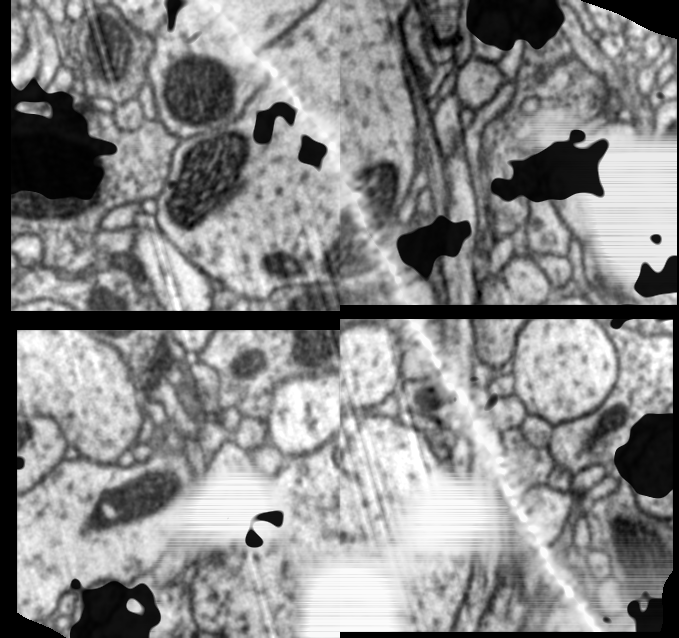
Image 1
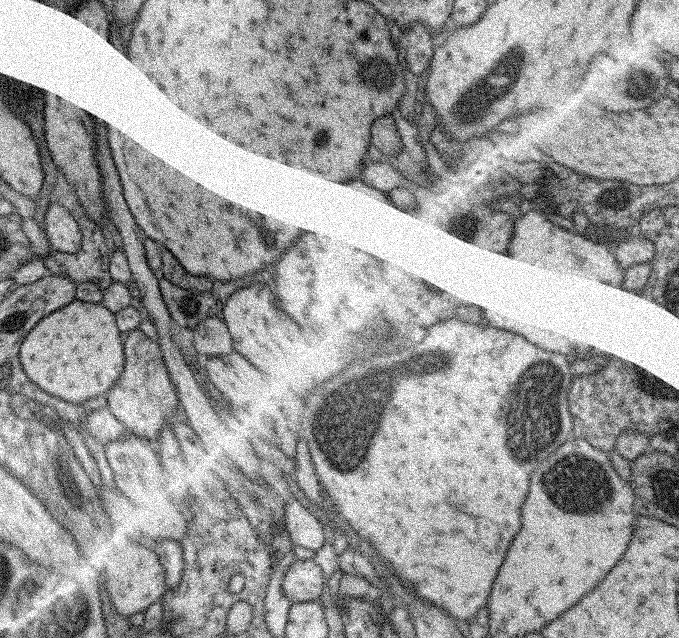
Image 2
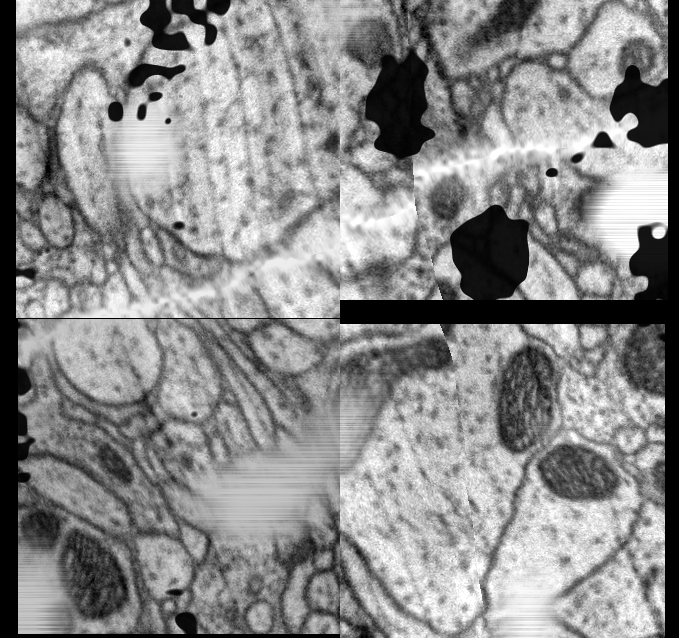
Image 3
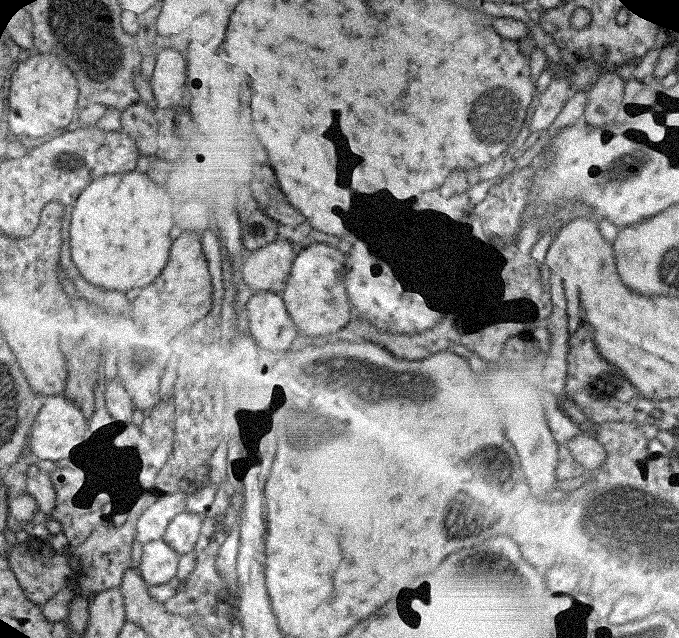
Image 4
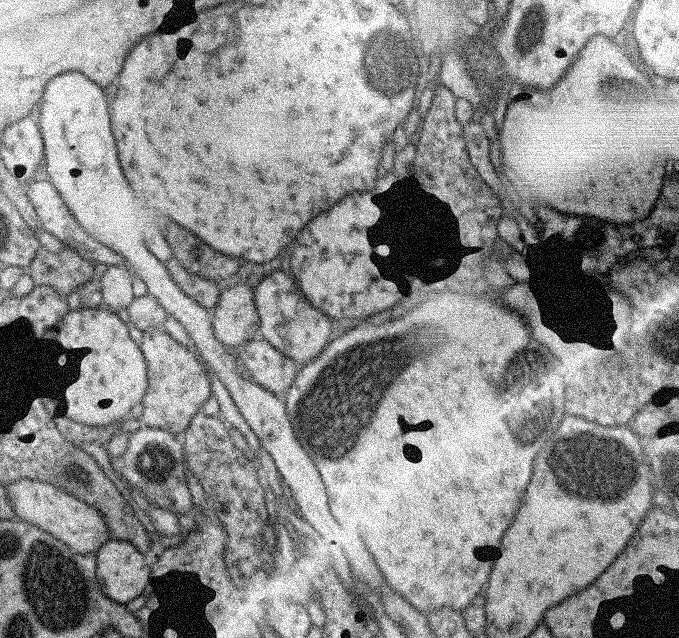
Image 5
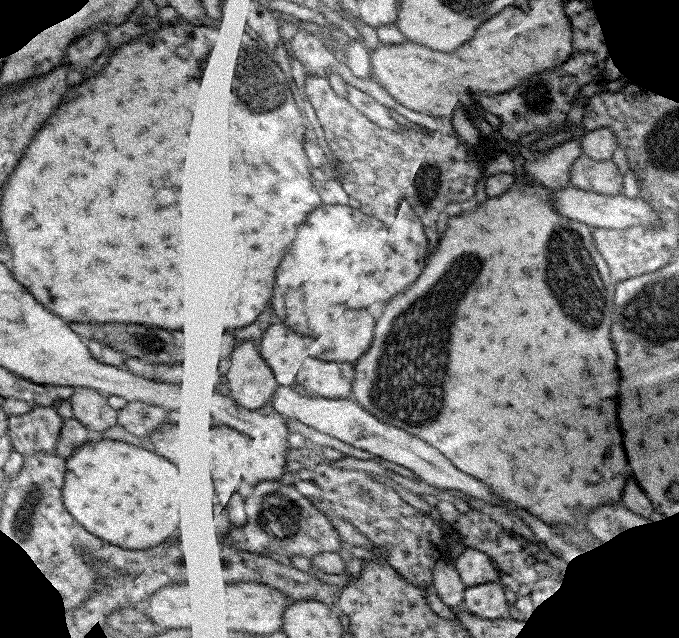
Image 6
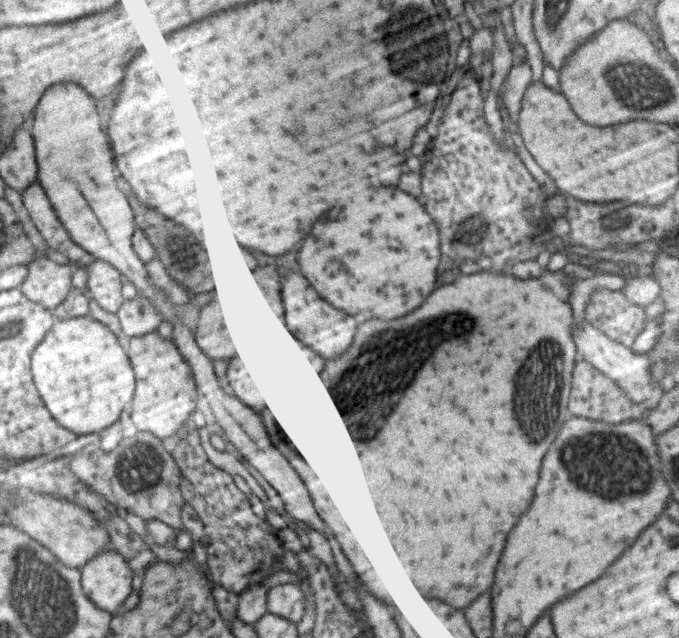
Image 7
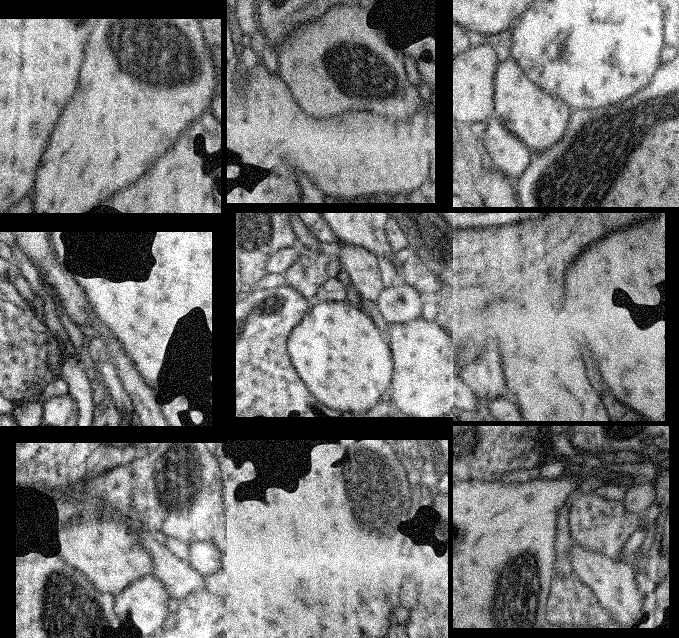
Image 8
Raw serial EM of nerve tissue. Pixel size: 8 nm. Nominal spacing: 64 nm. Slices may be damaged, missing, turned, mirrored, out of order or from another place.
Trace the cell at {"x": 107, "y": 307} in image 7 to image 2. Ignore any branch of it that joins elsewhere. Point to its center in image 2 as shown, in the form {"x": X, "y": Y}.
{"x": 117, "y": 297}

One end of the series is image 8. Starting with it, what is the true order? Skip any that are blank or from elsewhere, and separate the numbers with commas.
8, 7, 6, 5, 4, 3, 2, 1

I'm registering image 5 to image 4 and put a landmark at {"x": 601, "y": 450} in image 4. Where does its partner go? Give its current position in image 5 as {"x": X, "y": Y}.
{"x": 617, "y": 298}

